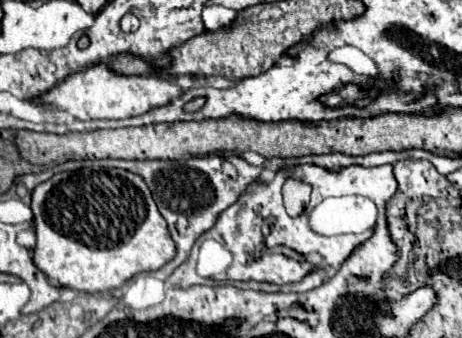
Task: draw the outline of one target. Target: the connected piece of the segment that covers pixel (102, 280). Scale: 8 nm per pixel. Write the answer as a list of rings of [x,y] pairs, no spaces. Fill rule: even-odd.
[[[124,169],[58,173],[32,191],[30,207],[36,229],[34,265],[58,287],[84,293],[110,291],[142,271],[160,269],[176,253],[144,179]]]

